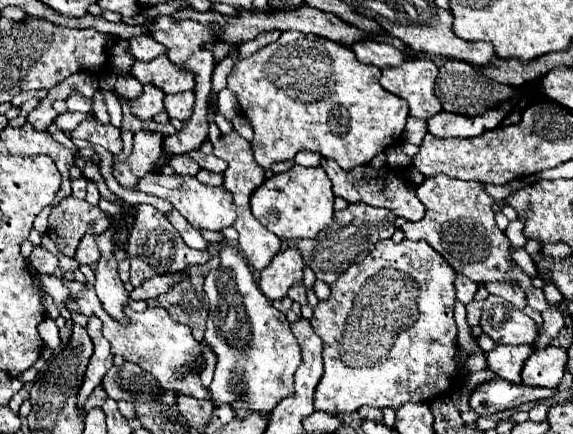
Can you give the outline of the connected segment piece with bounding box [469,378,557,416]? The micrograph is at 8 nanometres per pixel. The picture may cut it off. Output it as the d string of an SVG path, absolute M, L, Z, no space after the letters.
M493 378L489 382L479 384L469 398L469 406L479 416L491 416L495 412L517 408L525 402L537 402L543 398L553 398L557 394L557 388L533 388L525 384L513 384L505 382L503 378Z

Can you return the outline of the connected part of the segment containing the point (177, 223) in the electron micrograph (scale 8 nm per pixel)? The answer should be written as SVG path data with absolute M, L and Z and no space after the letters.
M171 210L171 212L167 214L167 218L169 218L169 222L173 224L173 228L181 234L181 238L185 240L185 244L187 244L189 248L199 248L199 250L207 248L207 240L205 240L181 214L177 214L177 210Z

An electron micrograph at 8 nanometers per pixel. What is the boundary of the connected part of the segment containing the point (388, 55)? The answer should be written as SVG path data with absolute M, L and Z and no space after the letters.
M361 40L351 44L351 50L355 52L357 60L363 64L373 64L377 68L385 68L385 66L399 66L401 62L405 62L405 54L401 50L397 50L391 44L383 44L383 42L375 42L375 40Z

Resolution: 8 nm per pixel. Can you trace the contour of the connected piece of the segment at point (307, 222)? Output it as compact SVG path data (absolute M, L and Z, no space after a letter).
M293 164L287 172L267 178L251 196L251 212L257 220L281 240L315 238L333 222L333 192L331 182L321 166L305 168Z

